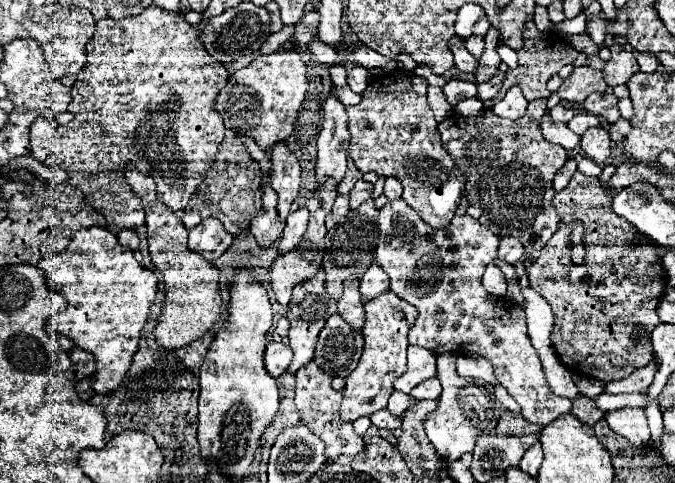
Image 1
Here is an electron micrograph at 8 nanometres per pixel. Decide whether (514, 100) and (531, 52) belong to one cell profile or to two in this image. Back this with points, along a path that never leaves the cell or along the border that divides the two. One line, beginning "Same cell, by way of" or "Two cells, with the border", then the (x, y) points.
Two cells, with the border (495, 101), (500, 101), (506, 95), (506, 92), (514, 86), (519, 86), (529, 101)

